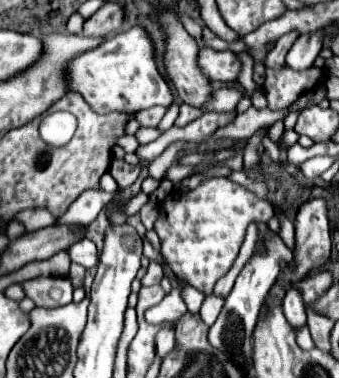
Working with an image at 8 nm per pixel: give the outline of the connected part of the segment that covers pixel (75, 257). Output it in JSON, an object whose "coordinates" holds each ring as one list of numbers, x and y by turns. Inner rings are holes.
{"coordinates":[[87,237,81,239,81,241,77,241,77,243,73,243,71,249,69,249,69,255,71,255,71,261,83,265,85,269,95,267,97,261,99,261,97,247,95,247,95,243,93,243,91,239,87,239]]}

